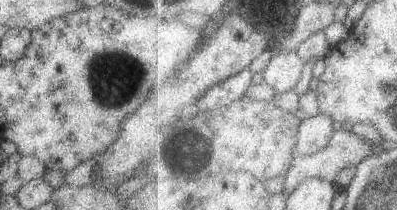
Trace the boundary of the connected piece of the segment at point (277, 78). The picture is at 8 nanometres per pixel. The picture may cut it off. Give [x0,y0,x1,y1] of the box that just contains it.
[266,51,309,92]

